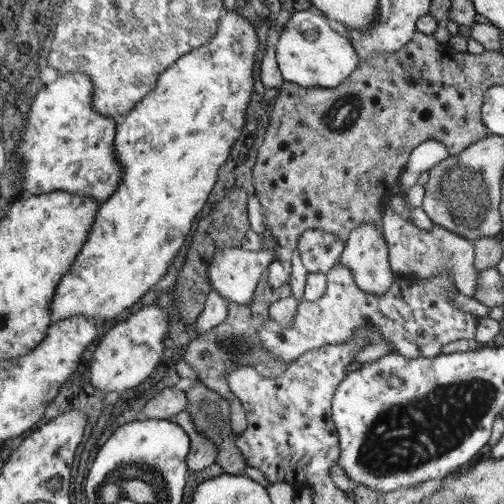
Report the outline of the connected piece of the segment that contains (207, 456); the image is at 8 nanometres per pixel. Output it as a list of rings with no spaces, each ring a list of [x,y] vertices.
[[[181,412],[173,418],[169,418],[171,422],[179,424],[183,428],[183,432],[189,436],[189,454],[187,454],[187,468],[193,470],[193,472],[199,472],[199,470],[205,470],[207,466],[215,464],[215,458],[217,458],[217,452],[219,452],[219,446],[209,440],[201,430],[197,430],[193,418],[189,416],[189,412]]]

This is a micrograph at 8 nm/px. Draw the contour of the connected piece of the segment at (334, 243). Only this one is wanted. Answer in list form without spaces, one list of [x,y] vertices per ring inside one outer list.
[[[309,230],[297,240],[297,250],[307,274],[327,274],[339,262],[343,248],[345,240],[325,230]]]

